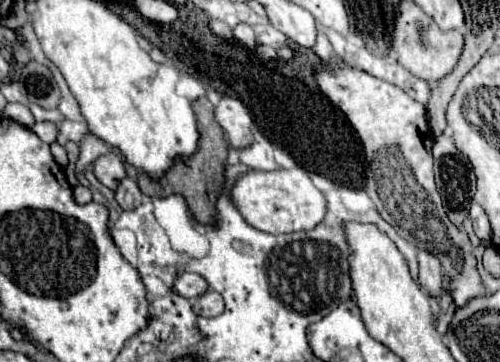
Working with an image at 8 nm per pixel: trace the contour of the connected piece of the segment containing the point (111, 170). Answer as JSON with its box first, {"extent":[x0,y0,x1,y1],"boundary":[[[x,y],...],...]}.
{"extent":[94,152,126,190],"boundary":[[[110,152],[106,156],[100,156],[94,162],[94,174],[96,178],[110,190],[116,190],[120,180],[126,178],[126,168],[122,162],[122,156],[116,152]]]}

